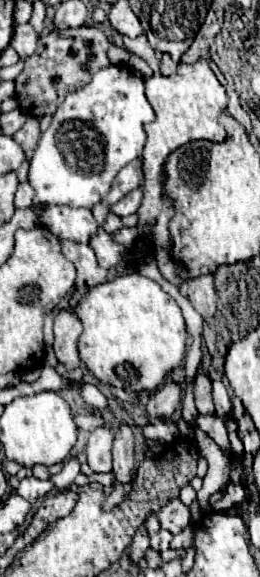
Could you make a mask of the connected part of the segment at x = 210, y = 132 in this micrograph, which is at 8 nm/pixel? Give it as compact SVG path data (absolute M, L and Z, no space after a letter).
M200 58L194 64L178 64L176 74L172 76L152 76L146 80L146 98L152 104L154 112L156 112L156 120L152 124L146 126L146 146L142 150L142 168L144 168L144 200L142 206L138 208L138 232L142 236L152 238L154 244L154 258L158 264L160 274L174 284L176 288L180 288L186 280L178 276L176 272L176 264L170 258L170 240L168 240L168 220L172 218L172 200L168 200L164 196L162 184L164 184L164 160L170 152L174 152L176 148L192 142L192 140L200 140L200 138L208 138L212 142L222 142L226 138L226 130L218 124L218 116L226 110L228 104L228 96L224 86L218 82L218 78L214 76L214 72L210 70L208 62L204 58Z

